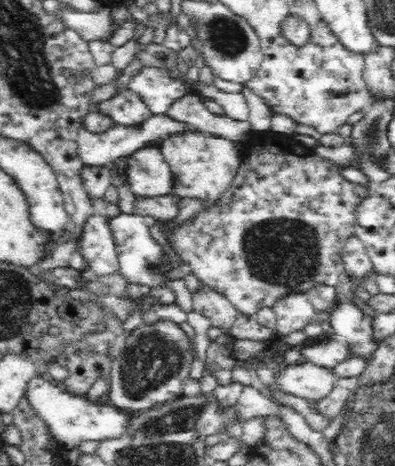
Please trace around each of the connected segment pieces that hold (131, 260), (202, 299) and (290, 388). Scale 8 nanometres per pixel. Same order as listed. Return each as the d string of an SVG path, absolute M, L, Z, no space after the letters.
M120 211L120 214L112 218L104 218L115 245L115 250L119 259L118 273L124 276L127 282L137 283L138 285L147 285L152 288L164 285L161 278L167 280L166 266L161 261L162 249L157 244L149 231L150 220L138 213L126 214Z
M206 283L192 294L193 310L210 319L212 327L218 327L229 334L239 311L223 294L216 292Z
M312 363L292 364L279 375L277 384L282 385L284 393L304 398L310 404L314 403L314 406L328 398L340 382L340 375L334 367Z

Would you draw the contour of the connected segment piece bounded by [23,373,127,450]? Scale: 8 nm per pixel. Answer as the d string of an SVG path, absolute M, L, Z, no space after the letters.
M38 373L29 381L23 397L28 400L34 414L47 424L53 438L61 445L61 449L73 449L84 440L100 440L118 436L124 430L127 413L104 401L92 402L84 394L72 393L61 382L56 382L47 375Z

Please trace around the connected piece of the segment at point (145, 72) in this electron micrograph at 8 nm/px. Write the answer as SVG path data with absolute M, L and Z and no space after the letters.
M167 66L142 67L130 81L129 88L142 97L154 115L164 115L176 98L193 90Z

